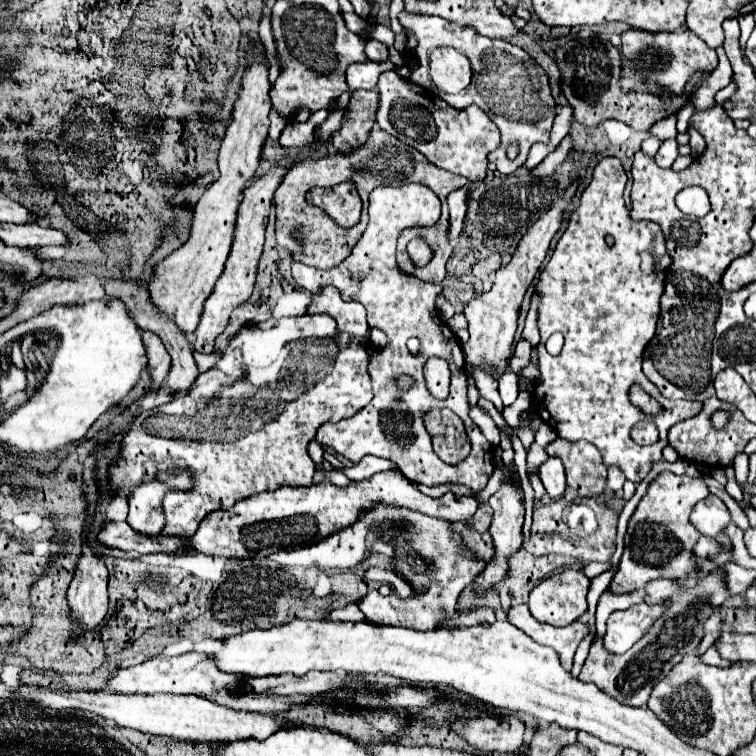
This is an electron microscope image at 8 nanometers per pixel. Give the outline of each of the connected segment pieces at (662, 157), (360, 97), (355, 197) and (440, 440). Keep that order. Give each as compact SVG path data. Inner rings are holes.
M675 138L665 140L665 142L661 144L661 148L659 148L657 156L655 156L657 166L661 166L661 168L671 168L671 164L675 162L675 158L679 156L677 148L679 148L679 144L677 144L677 140L675 140Z
M357 90L349 102L349 118L345 118L345 126L333 136L335 152L349 152L361 142L365 142L369 130L375 126L371 116L377 110L377 92Z
M347 182L331 188L309 190L307 204L321 208L341 228L355 226L361 216L361 198Z
M449 408L431 410L425 416L425 426L433 438L435 454L447 464L459 464L471 450L469 438L465 438L463 422Z

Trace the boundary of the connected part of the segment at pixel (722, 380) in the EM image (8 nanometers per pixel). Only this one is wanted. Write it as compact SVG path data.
M721 370L715 378L715 392L717 398L729 404L737 404L737 384L739 384L739 374L735 370Z

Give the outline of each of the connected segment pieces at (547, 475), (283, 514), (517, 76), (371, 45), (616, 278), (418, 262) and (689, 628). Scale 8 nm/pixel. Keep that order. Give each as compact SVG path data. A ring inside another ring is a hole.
M549 458L541 466L541 480L551 498L559 498L565 492L565 470L561 466L561 460Z
M399 470L379 472L371 480L351 482L345 488L339 488L331 482L313 484L307 488L277 488L261 494L253 494L241 502L237 502L229 510L215 510L207 514L191 538L177 536L145 536L135 532L127 522L107 522L99 532L97 540L109 548L119 550L135 550L139 554L177 554L177 552L195 552L207 556L223 556L223 558L255 558L257 554L269 556L279 550L295 550L303 546L311 546L333 532L339 532L357 522L363 510L373 510L377 504L407 508L413 512L421 512L439 520L449 522L465 522L477 510L477 500L467 496L455 496L453 492L443 494L441 498L429 498L421 494Z
M401 12L399 20L419 40L419 46L415 50L417 70L411 72L411 82L415 82L415 84L427 88L429 92L437 94L441 100L445 100L449 106L453 106L457 110L463 110L471 104L477 104L497 124L497 128L501 132L501 144L497 146L497 150L493 150L489 154L489 162L493 162L497 166L497 172L513 174L517 168L521 168L525 164L529 148L535 142L547 142L549 140L551 124L553 124L553 118L555 118L555 102L553 102L553 96L551 96L549 78L547 78L545 70L539 68L535 64L535 60L525 50L521 50L519 46L513 46L505 40L483 38L475 30L455 26L453 22L445 22L443 18L437 18L437 16L419 16L419 14ZM437 46L453 46L461 54L469 56L475 78L473 78L473 82L469 84L467 90L459 92L459 96L449 96L445 92L435 90L435 86L429 78L429 54ZM511 140L517 140L519 148L521 148L519 156L515 160L509 160L505 156L505 148Z
M367 40L365 44L365 54L369 60L375 60L375 62L383 62L389 58L389 48L377 40Z
M603 158L595 170L593 180L581 194L579 208L571 212L567 230L563 232L549 264L539 276L535 284L535 292L539 294L541 302L537 308L537 328L541 334L541 344L537 348L539 354L539 370L543 380L535 386L531 394L531 406L535 414L557 432L557 436L565 440L587 440L591 442L603 456L605 466L617 466L623 470L627 480L641 482L651 464L661 458L661 450L667 446L667 432L673 424L691 418L701 410L701 402L689 400L669 400L661 396L655 384L651 384L645 374L641 372L643 350L655 334L655 324L659 316L659 298L663 294L665 284L665 270L671 262L665 250L665 240L659 226L653 222L633 222L629 218L629 210L623 204L623 188L627 176L617 158ZM611 234L617 242L607 246L605 236ZM553 332L563 332L565 344L559 356L551 356L545 350L545 342ZM639 384L649 396L653 396L663 412L659 416L649 416L635 408L629 400L629 388ZM639 420L651 420L659 428L659 440L653 446L639 446L631 440L629 430Z
M413 238L413 240L409 242L407 252L409 252L411 262L413 262L417 268L425 266L425 264L431 260L431 256L433 256L433 252L429 250L429 246L425 246L425 242L421 242L421 240L417 240L417 238Z
M711 564L711 566L699 566L697 568L697 578L695 578L693 588L685 588L679 584L679 580L673 578L657 578L645 586L645 602L647 604L663 604L669 602L667 610L663 612L661 618L655 620L655 624L645 632L645 636L625 654L611 654L603 646L603 638L595 638L591 644L589 656L583 664L583 670L579 678L583 682L593 682L605 694L617 698L619 702L625 702L627 706L645 706L649 700L649 694L653 686L657 684L655 676L665 678L669 670L681 662L685 654L699 646L703 638L703 628L705 626L695 626L695 606L711 606L711 608L721 608L725 598L729 596L727 584L725 584L725 570L723 566Z

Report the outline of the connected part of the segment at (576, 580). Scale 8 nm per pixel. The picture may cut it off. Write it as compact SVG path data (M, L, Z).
M565 570L561 574L549 576L545 580L541 580L529 596L529 610L531 614L547 624L553 626L567 626L571 622L575 622L579 616L585 614L587 610L587 578L581 578L581 570Z

